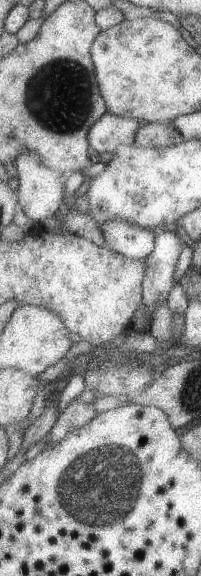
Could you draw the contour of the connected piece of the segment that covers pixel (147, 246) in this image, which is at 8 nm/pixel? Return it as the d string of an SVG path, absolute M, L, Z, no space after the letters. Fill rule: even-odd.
M111 219L109 223L101 223L106 242L115 252L127 258L147 260L155 250L157 230L146 229L137 223Z

